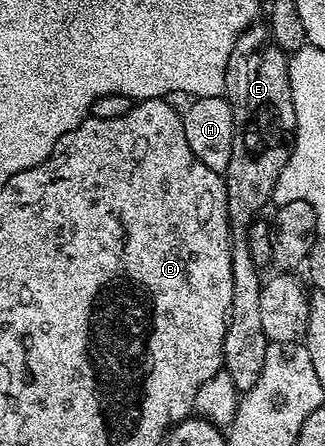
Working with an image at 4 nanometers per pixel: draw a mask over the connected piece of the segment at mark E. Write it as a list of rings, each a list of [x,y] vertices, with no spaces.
[[[261,23],[250,24],[248,29],[245,29],[239,34],[237,40],[233,43],[233,48],[228,50],[227,60],[224,62],[223,68],[225,71],[225,92],[224,96],[228,98],[231,111],[234,117],[234,145],[231,151],[231,161],[227,164],[223,174],[225,178],[225,190],[227,191],[227,211],[229,212],[229,231],[233,246],[231,247],[231,307],[229,308],[229,326],[225,332],[225,339],[223,345],[223,353],[225,364],[223,366],[224,372],[229,373],[234,385],[239,391],[246,391],[247,389],[255,386],[255,381],[259,379],[259,373],[263,368],[263,361],[266,358],[267,347],[270,343],[268,338],[265,337],[262,326],[262,315],[259,311],[260,293],[263,284],[263,277],[260,277],[259,266],[255,263],[255,259],[251,259],[251,247],[249,246],[249,228],[253,222],[258,220],[261,208],[265,204],[270,204],[273,192],[275,191],[275,183],[279,179],[279,175],[283,171],[283,167],[287,163],[290,153],[293,152],[293,136],[297,133],[297,120],[295,119],[295,99],[291,95],[291,83],[293,78],[291,76],[291,61],[287,56],[284,49],[279,47],[279,43],[275,43],[275,39],[271,35],[268,24]]]

